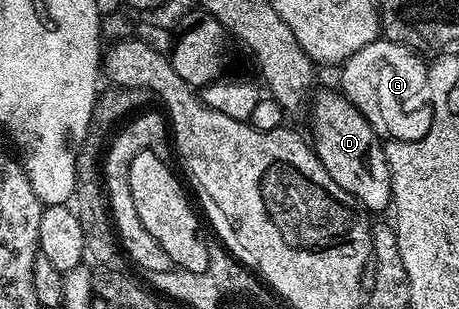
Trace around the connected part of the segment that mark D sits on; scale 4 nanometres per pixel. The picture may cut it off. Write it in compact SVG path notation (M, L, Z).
M341 92L318 93L312 97L310 109L310 129L314 132L312 136L312 148L314 154L324 163L328 175L348 191L358 201L363 209L371 214L378 213L381 209L389 210L392 205L390 196L390 172L388 171L388 159L384 148L383 138L379 137L378 132L368 123L368 119L357 107L346 98Z

